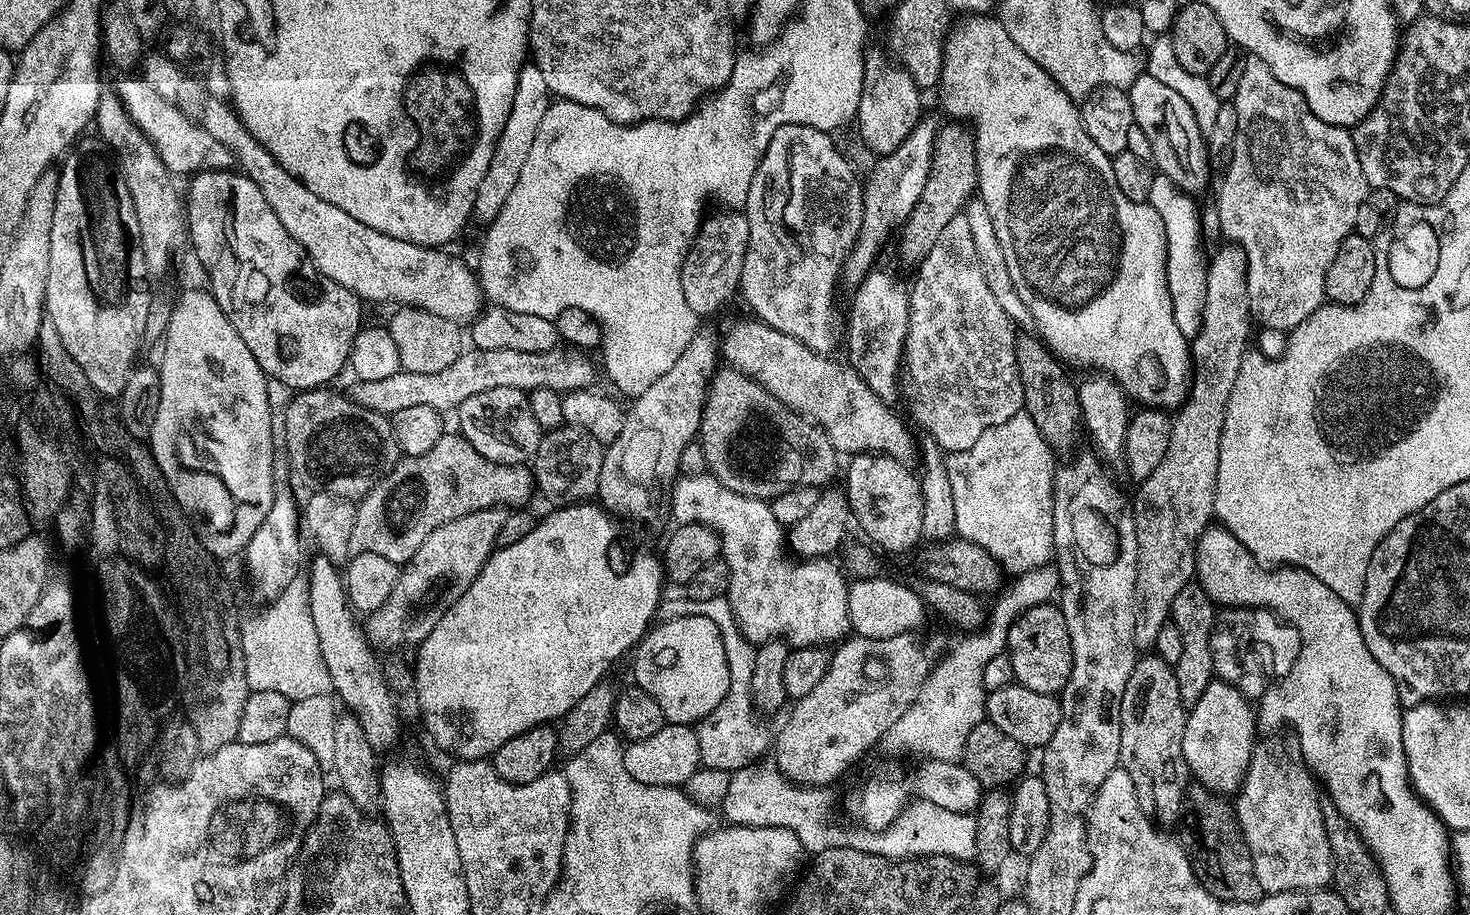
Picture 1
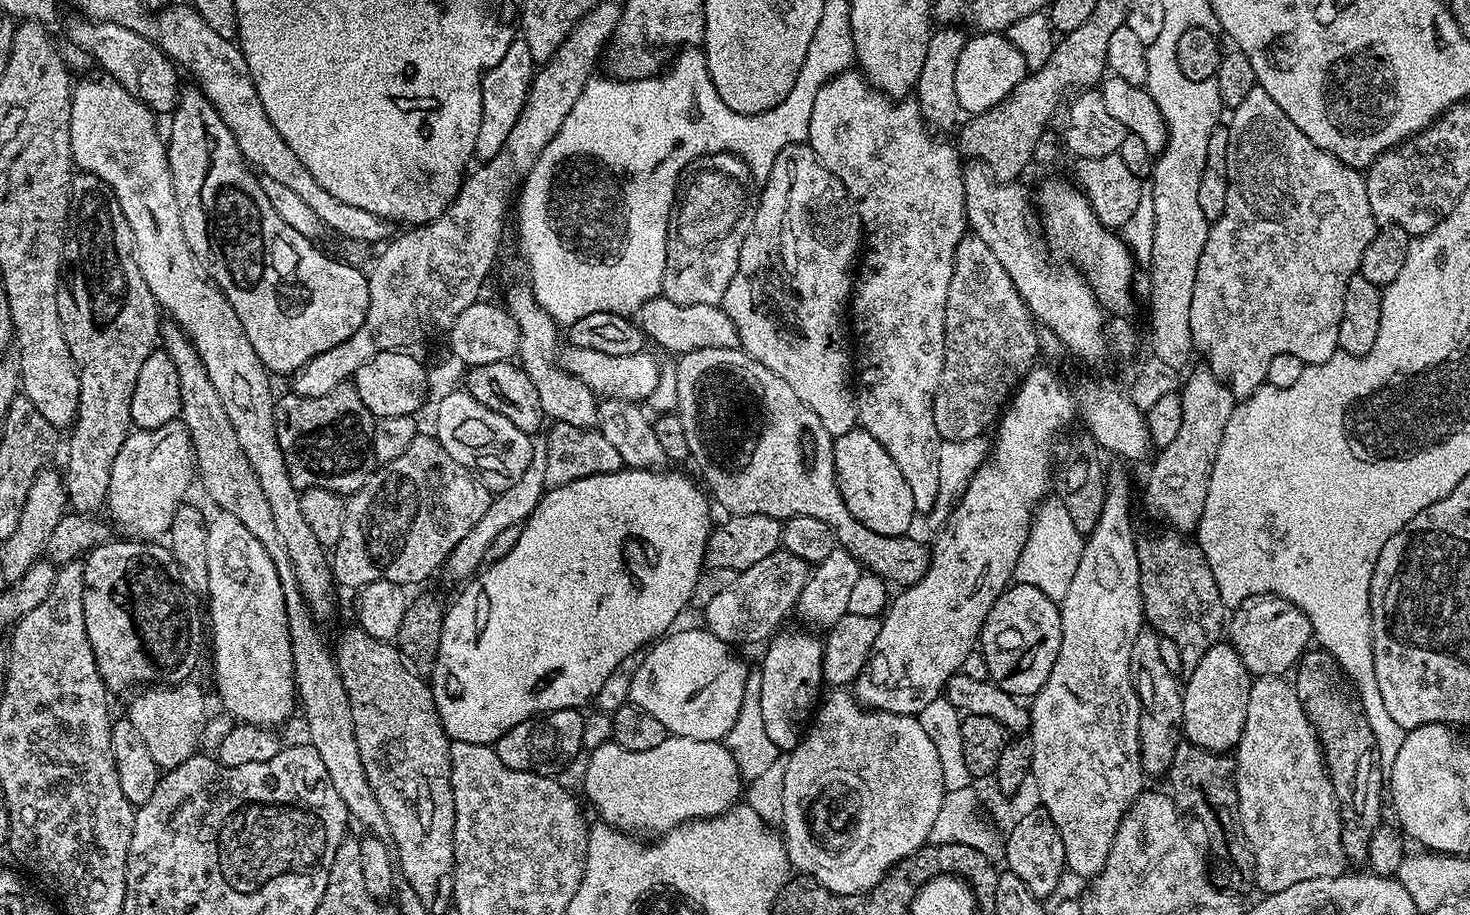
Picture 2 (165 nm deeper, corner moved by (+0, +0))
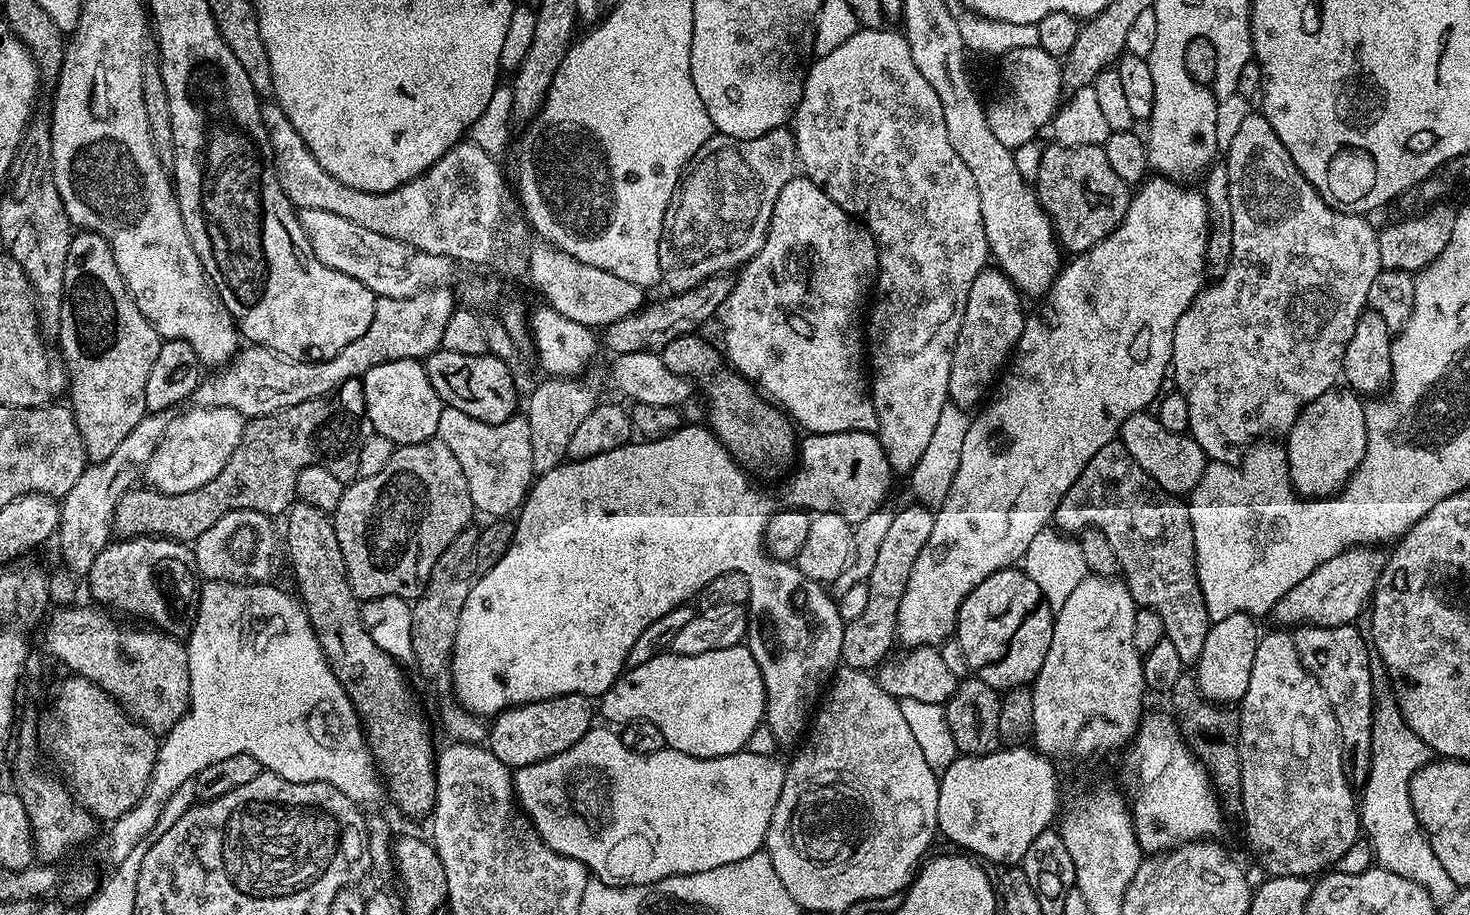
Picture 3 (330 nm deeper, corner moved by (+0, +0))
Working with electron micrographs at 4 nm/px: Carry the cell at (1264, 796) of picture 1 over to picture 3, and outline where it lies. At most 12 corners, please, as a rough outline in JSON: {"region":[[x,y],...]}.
{"region":[[1265,631],[1240,714],[1240,806],[1267,875],[1361,839],[1330,698]]}

